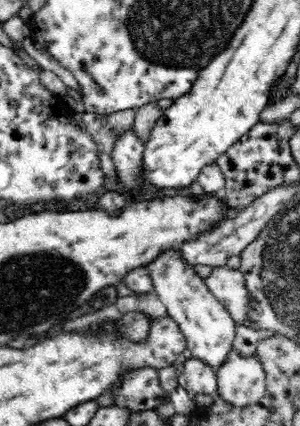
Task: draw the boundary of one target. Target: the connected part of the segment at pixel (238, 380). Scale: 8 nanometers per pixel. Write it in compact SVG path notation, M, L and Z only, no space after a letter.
M233 348L216 370L217 393L235 407L257 404L265 394L266 373L255 355L245 357Z

